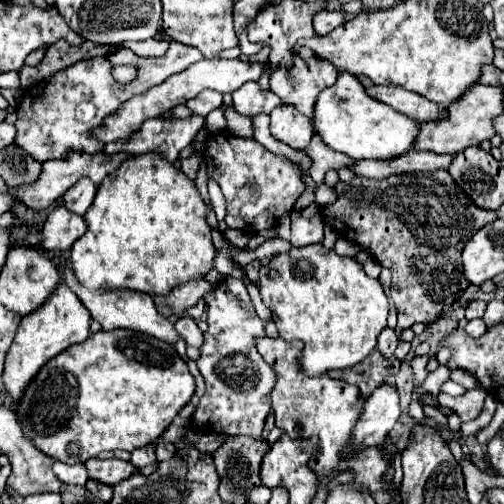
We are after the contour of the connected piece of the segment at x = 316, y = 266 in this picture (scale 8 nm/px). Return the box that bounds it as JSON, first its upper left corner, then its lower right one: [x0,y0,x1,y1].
[258,244,388,376]

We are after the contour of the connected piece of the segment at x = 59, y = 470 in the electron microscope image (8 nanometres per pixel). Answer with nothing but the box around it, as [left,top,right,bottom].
[52,460,88,486]

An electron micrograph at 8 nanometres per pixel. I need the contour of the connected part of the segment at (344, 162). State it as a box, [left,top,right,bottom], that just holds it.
[302,134,354,184]

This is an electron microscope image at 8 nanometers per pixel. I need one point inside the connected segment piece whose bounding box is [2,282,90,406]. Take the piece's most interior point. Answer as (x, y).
(63, 322)

